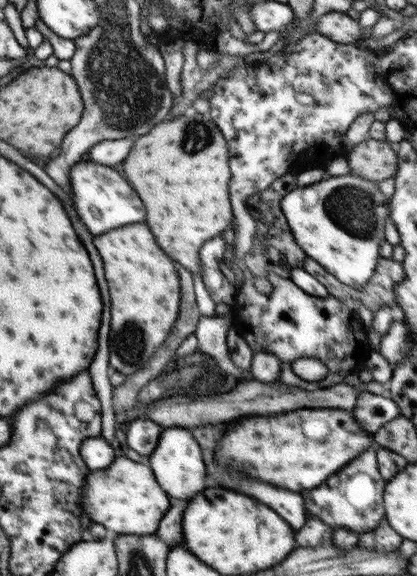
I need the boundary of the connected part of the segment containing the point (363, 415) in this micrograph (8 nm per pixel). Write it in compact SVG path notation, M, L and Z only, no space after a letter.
M363 391L359 395L352 416L356 422L359 422L359 425L362 425L363 431L374 436L383 424L390 422L393 418L398 418L401 414L393 400L369 391Z

